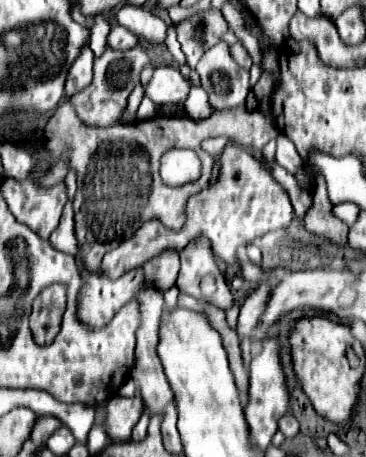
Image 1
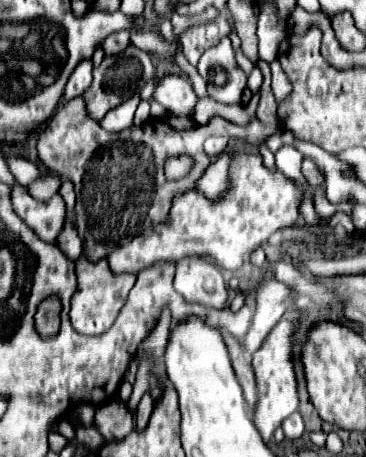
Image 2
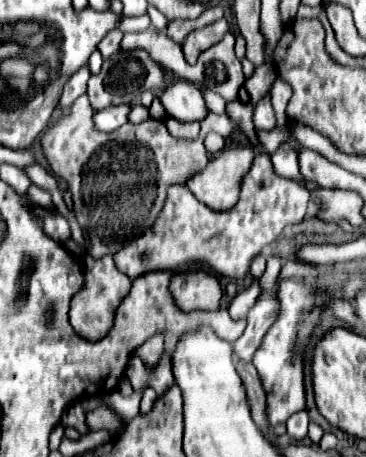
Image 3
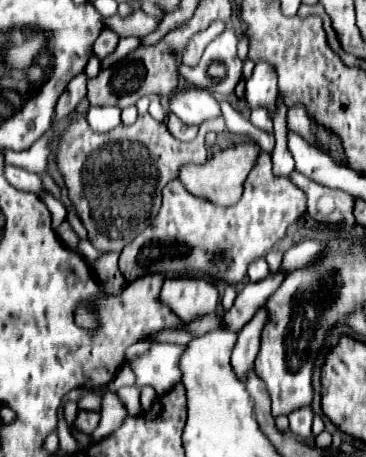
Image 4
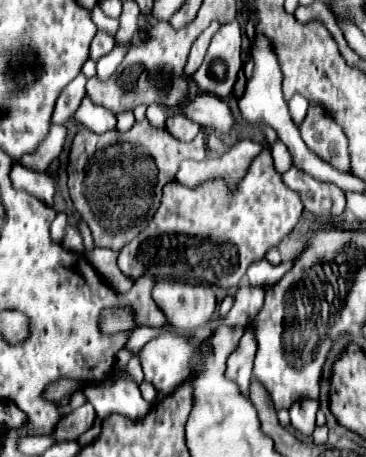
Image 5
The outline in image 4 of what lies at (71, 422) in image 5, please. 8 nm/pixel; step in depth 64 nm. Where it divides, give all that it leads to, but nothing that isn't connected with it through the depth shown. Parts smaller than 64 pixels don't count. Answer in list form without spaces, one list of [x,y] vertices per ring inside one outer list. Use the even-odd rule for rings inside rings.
[[[80,410],[80,412],[78,412],[78,418],[76,418],[76,422],[74,422],[74,426],[76,426],[80,432],[90,434],[92,430],[96,430],[98,422],[100,422],[100,414],[98,414],[98,412]]]

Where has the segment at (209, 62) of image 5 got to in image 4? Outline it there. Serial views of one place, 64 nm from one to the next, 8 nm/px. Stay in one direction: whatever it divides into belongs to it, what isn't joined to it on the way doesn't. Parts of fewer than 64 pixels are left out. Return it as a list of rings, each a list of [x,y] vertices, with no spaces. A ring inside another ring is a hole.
[[[226,28],[204,50],[198,66],[186,66],[180,60],[179,76],[193,86],[208,88],[216,96],[234,94],[236,84],[242,78],[242,60],[236,56],[238,36],[232,28]]]

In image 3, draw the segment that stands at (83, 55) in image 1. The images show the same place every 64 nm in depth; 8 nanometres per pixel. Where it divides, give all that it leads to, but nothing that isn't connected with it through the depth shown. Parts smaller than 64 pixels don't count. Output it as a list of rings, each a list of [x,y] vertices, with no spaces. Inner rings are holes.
[[[86,66],[80,68],[80,72],[72,74],[72,78],[68,80],[68,84],[64,86],[64,94],[60,98],[60,106],[68,108],[68,104],[72,104],[72,100],[76,100],[78,96],[82,96],[86,92],[86,82],[90,78],[90,70]]]

